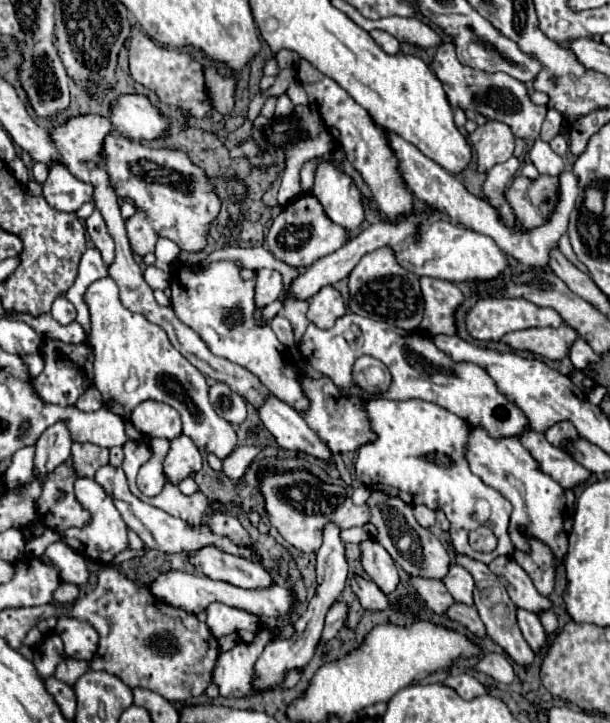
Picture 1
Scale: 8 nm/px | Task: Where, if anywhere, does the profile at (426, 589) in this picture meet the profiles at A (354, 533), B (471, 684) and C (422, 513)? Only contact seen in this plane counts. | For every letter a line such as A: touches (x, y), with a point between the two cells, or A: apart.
A: apart
B: apart
C: apart

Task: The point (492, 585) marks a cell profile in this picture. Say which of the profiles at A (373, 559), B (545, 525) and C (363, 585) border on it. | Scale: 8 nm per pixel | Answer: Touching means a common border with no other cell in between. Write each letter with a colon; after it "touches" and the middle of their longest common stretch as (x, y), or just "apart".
A: apart
B: apart
C: apart

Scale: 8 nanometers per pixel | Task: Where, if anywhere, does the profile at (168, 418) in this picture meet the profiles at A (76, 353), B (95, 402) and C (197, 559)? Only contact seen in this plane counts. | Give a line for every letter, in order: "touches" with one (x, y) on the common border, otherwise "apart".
A: apart
B: apart
C: apart

